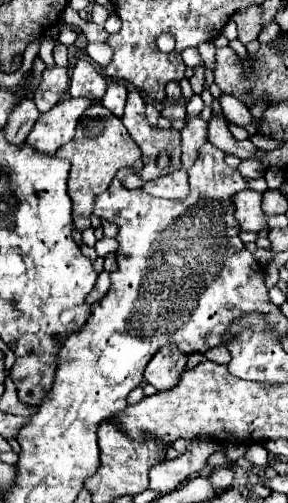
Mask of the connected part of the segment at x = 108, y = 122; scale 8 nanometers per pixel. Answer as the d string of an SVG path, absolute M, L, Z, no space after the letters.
M94 104L82 114L78 128L76 128L76 136L68 144L58 148L56 156L66 158L72 164L70 176L68 176L68 196L72 200L74 228L80 232L90 228L94 198L110 186L114 174L120 168L128 168L128 166L142 168L140 148L126 132L122 120L116 118L112 112L108 112L102 104Z

